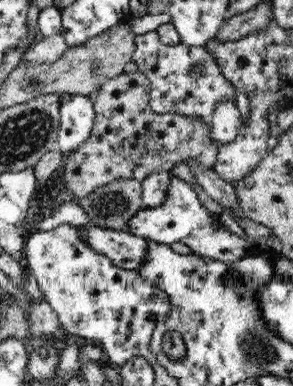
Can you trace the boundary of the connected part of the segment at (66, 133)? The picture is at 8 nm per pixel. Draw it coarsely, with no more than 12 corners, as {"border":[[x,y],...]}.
{"border":[[59,95],[63,156],[91,134],[95,107],[83,95]]}

